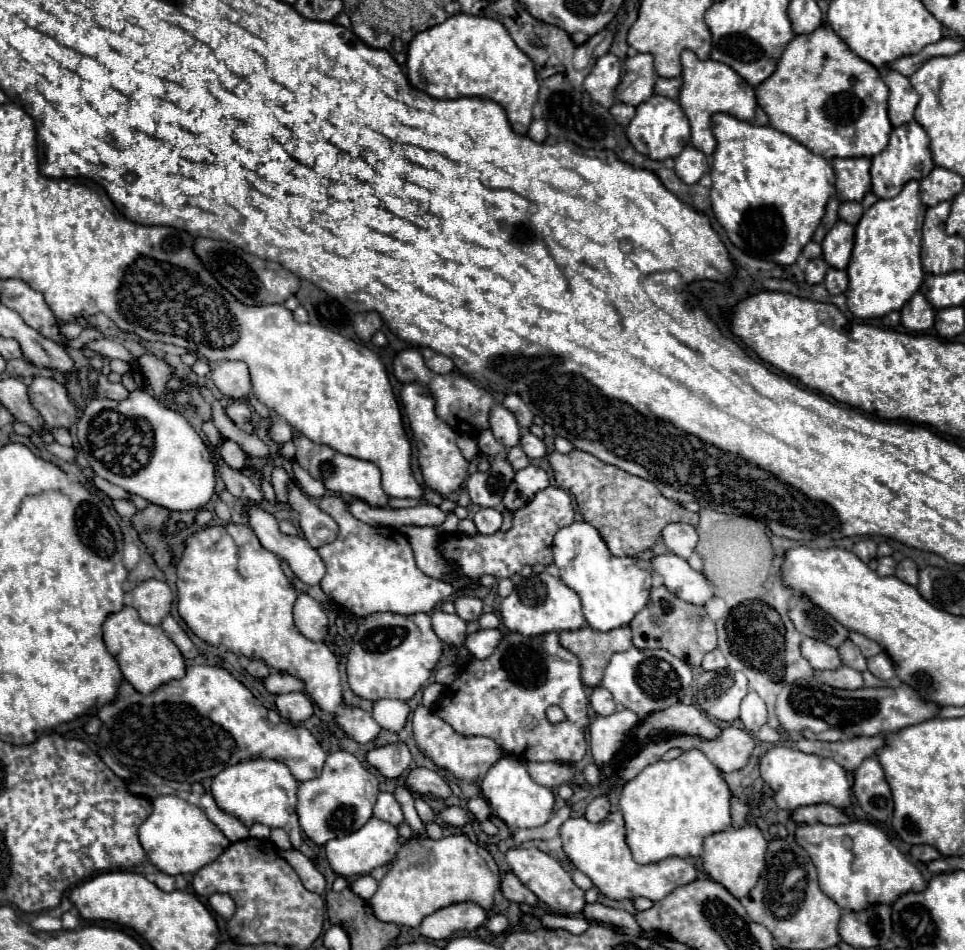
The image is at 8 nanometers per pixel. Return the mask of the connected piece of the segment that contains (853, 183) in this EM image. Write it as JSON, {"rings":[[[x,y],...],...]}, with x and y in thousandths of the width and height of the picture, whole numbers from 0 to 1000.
{"rings":[[[864,167],[866,184],[866,209],[868,212],[893,212],[902,201],[902,167]]]}

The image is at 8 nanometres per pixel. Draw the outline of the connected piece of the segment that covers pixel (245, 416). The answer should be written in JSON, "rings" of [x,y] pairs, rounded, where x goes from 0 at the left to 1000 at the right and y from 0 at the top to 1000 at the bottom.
{"rings":[[[240,422],[240,424],[234,428],[234,437],[236,437],[245,447],[251,447],[253,443],[259,441],[259,428],[257,428],[253,422]]]}

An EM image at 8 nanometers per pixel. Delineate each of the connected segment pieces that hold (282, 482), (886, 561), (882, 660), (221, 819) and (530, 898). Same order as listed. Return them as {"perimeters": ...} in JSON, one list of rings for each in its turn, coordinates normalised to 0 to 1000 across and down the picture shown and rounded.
{"perimeters":[[[[284,492],[282,496],[282,511],[284,511],[284,517],[286,517],[286,523],[288,527],[294,532],[298,527],[298,508],[301,508],[301,502],[294,494],[288,494]]],[[[910,586],[910,599],[908,599],[908,603],[912,607],[926,605],[926,599],[928,599],[928,591],[924,586]]],[[[916,685],[899,694],[899,704],[902,704],[904,711],[908,711],[908,713],[912,713],[916,717],[926,713],[926,698],[922,696],[920,687],[916,687]]],[[[209,837],[207,841],[207,849],[211,852],[211,856],[218,860],[218,864],[222,864],[226,868],[226,873],[230,873],[230,877],[234,877],[234,881],[238,881],[238,885],[253,885],[257,881],[257,871],[251,868],[245,860],[232,856],[220,837]]],[[[524,919],[520,925],[520,940],[524,946],[535,948],[535,951],[545,951],[545,953],[555,953],[558,946],[555,942],[537,927],[537,923],[533,919]]]]}

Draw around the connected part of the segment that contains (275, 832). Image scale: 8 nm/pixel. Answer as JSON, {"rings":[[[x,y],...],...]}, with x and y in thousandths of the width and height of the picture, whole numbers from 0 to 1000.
{"rings":[[[283,872],[281,873],[281,879],[280,879],[281,885],[286,889],[289,894],[303,894],[301,883],[298,881],[298,878],[290,872]]]}

